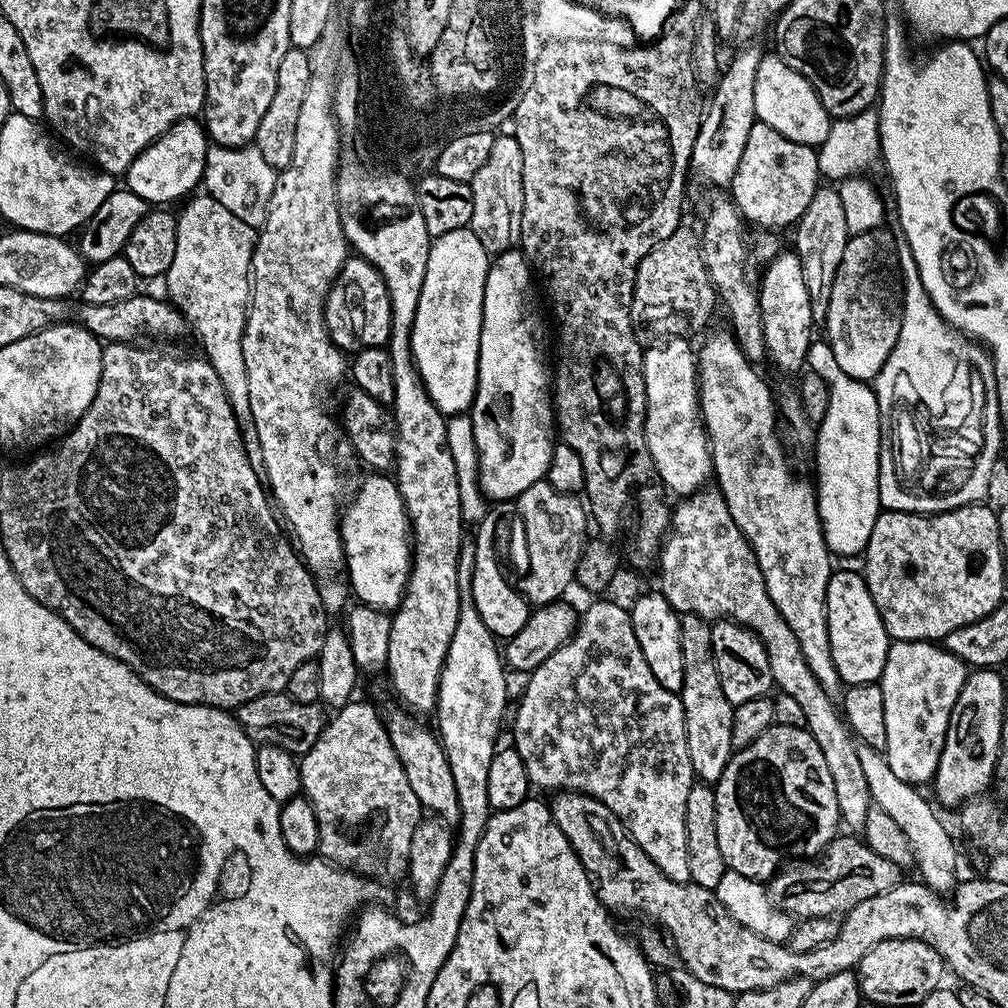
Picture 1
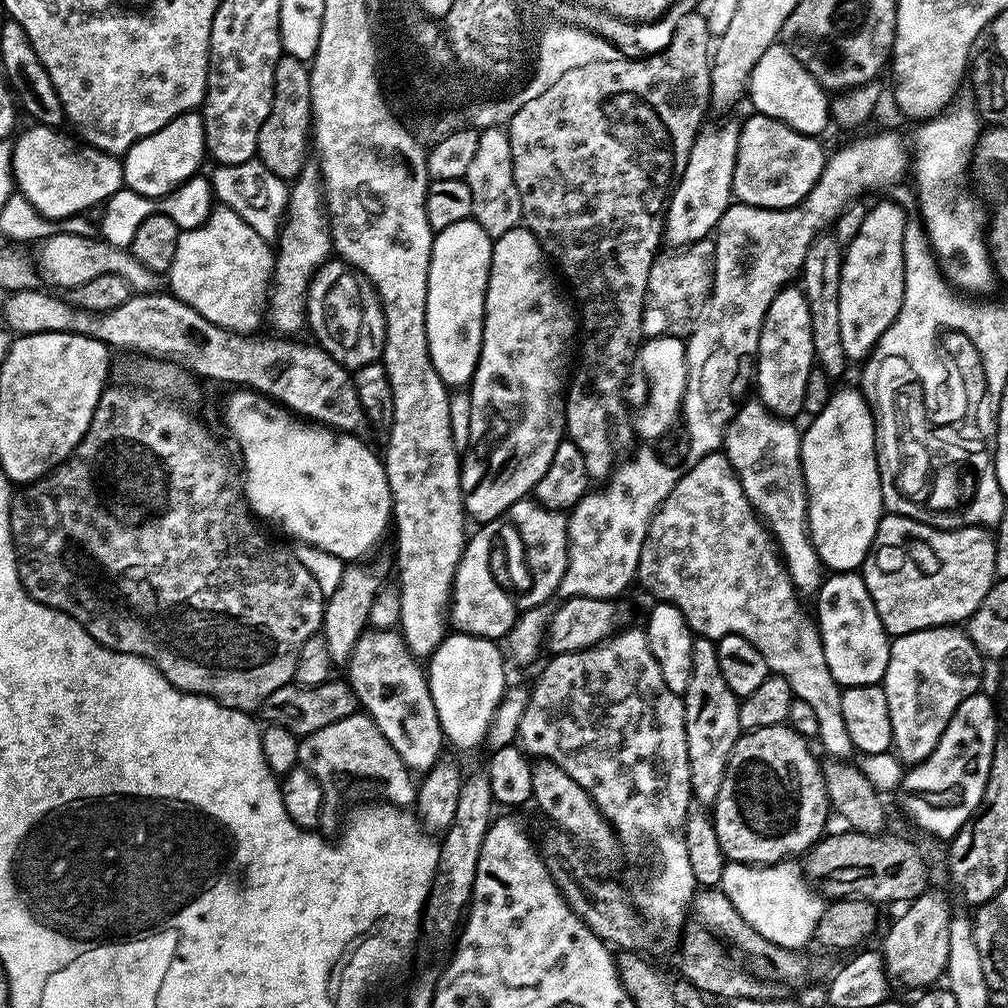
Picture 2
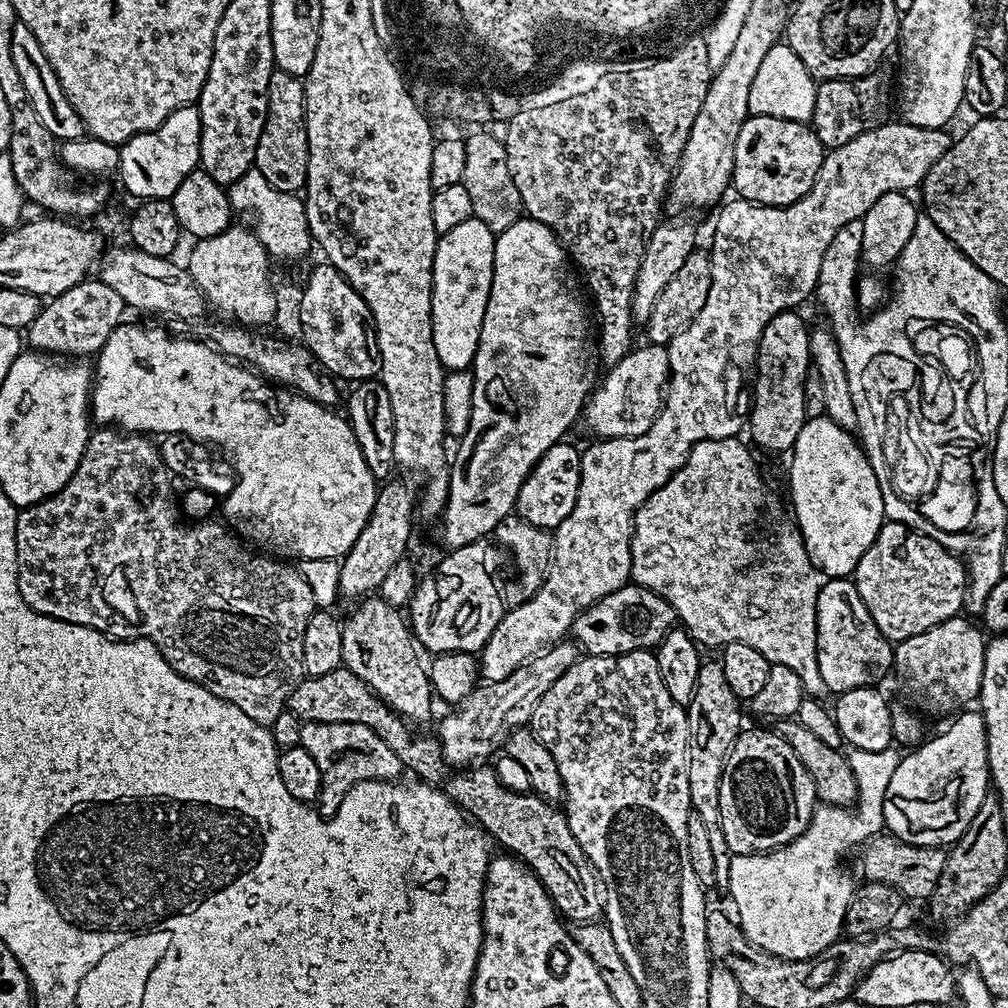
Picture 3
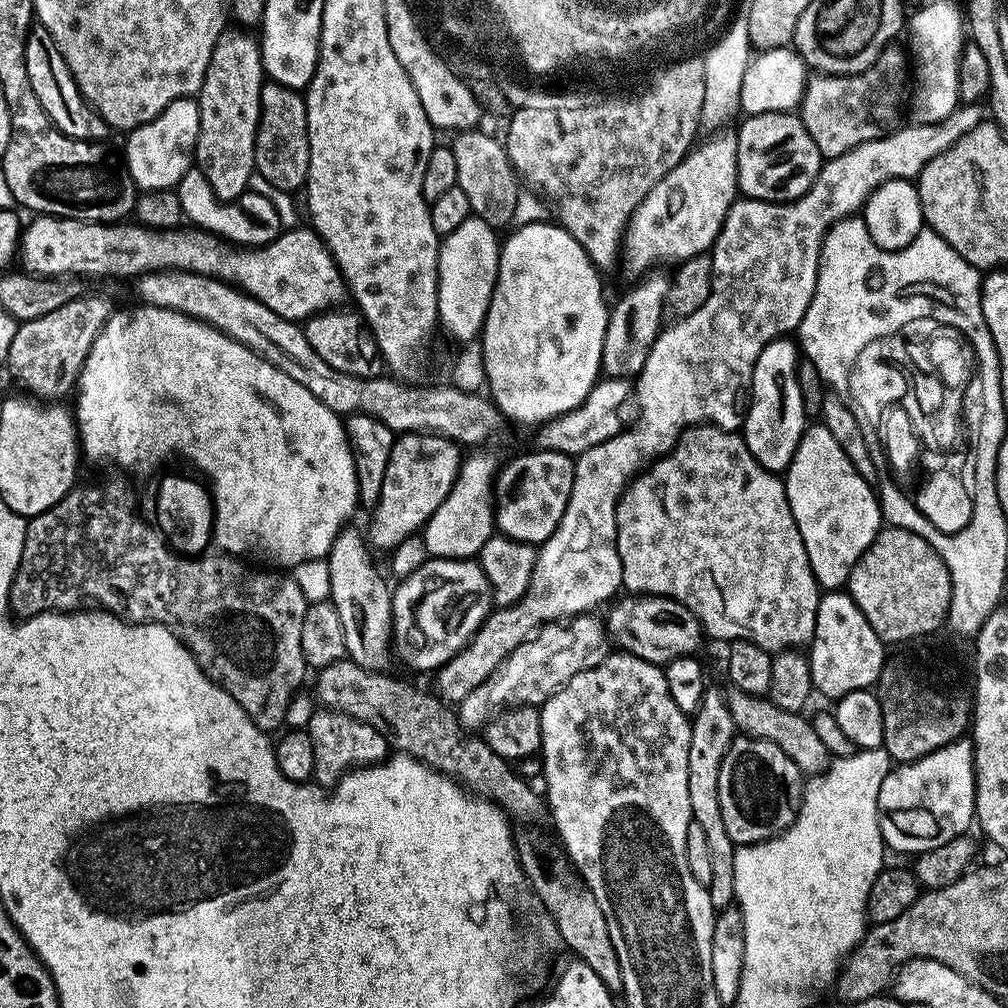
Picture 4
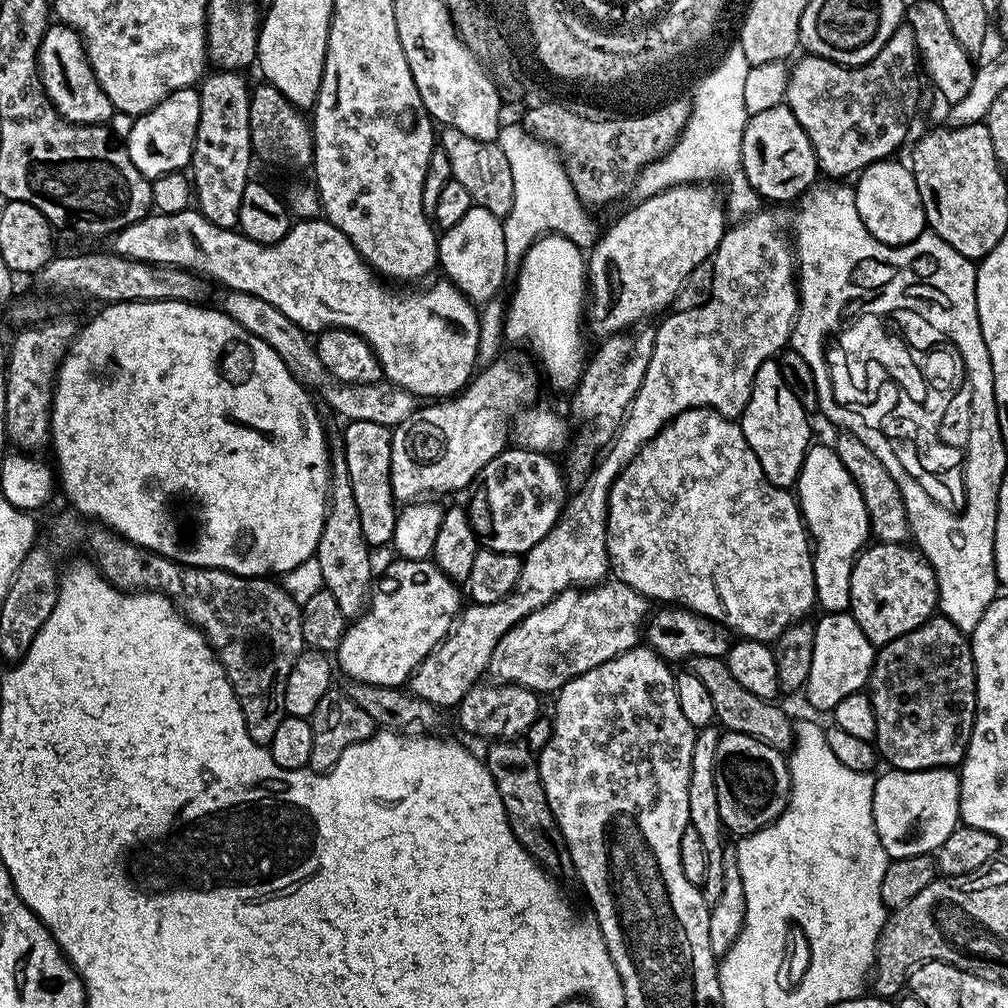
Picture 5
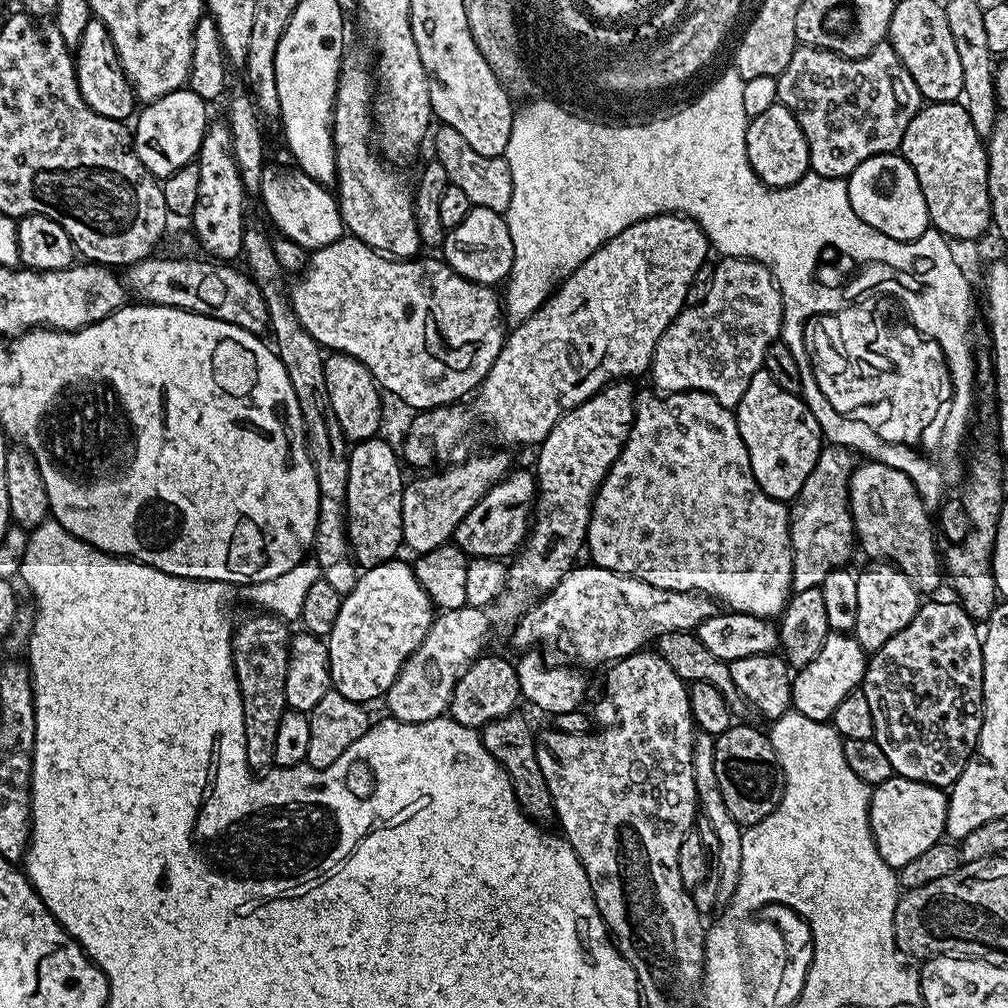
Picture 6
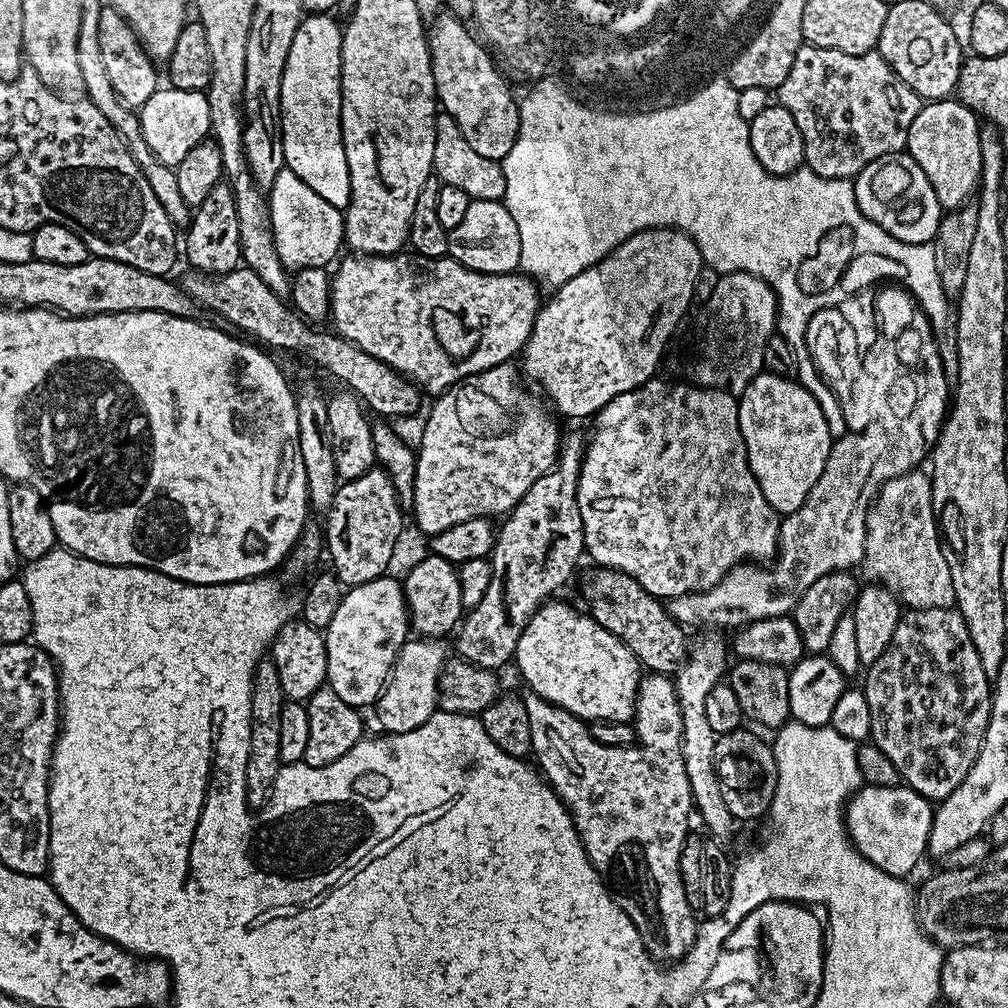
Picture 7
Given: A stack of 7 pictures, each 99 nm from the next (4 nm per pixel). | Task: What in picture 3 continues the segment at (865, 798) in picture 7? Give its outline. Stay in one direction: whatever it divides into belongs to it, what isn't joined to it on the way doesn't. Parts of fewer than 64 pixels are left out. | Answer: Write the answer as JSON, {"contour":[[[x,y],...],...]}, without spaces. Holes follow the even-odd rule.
{"contour":[[[964,710],[955,717],[956,721],[941,736],[925,739],[912,752],[901,755],[898,770],[890,778],[890,786],[886,786],[884,799],[884,828],[902,842],[914,846],[940,848],[951,846],[964,831],[966,826],[978,814],[978,806],[982,806],[984,797],[990,792],[988,774],[988,739],[984,729],[984,717],[979,711]]]}

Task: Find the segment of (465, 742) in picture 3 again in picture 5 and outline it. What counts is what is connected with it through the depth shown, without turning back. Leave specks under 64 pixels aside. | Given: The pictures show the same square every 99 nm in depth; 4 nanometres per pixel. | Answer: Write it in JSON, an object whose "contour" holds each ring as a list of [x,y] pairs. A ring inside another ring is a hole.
{"contour":[[[601,582],[587,590],[572,604],[568,617],[564,620],[564,596],[554,597],[549,604],[542,605],[507,632],[494,646],[494,654],[490,654],[487,675],[501,684],[521,684],[537,694],[555,694],[566,682],[578,678],[578,674],[586,674],[586,670],[594,670],[594,666],[602,666],[602,662],[610,662],[616,656],[622,656],[631,648],[637,647],[642,640],[642,629],[650,616],[648,597],[636,592],[630,586],[619,582]]]}

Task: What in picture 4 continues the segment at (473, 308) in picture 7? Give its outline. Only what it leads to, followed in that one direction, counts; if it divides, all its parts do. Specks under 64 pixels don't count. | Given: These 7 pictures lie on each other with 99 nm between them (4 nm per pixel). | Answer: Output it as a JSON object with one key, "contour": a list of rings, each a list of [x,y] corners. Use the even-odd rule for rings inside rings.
{"contour":[[[43,214],[27,221],[26,227],[23,229],[20,238],[20,250],[18,253],[19,263],[22,265],[23,271],[32,273],[33,276],[55,276],[57,278],[85,278],[84,276],[132,276],[131,278],[139,278],[146,272],[161,272],[167,268],[177,268],[178,270],[186,270],[187,272],[197,272],[203,276],[215,276],[218,280],[227,280],[229,284],[237,287],[242,292],[247,292],[258,302],[262,302],[266,306],[270,306],[270,310],[274,310],[274,314],[278,314],[287,320],[295,320],[297,322],[307,321],[308,317],[315,316],[325,310],[335,309],[346,300],[346,285],[343,276],[340,275],[340,268],[336,265],[336,260],[332,256],[332,252],[328,249],[324,240],[311,227],[292,226],[280,233],[276,240],[270,241],[263,247],[241,247],[233,246],[227,243],[219,236],[205,232],[203,229],[195,226],[181,226],[179,228],[171,228],[170,230],[158,230],[157,228],[144,228],[135,222],[113,222],[111,224],[93,224],[91,220],[75,220],[74,218],[66,218],[65,216],[46,216]]]}

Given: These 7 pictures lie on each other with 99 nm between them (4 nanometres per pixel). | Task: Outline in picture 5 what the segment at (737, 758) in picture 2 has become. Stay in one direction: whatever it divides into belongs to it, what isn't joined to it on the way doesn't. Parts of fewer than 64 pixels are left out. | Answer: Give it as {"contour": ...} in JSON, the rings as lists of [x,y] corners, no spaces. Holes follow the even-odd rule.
{"contour":[[[725,731],[720,737],[714,782],[718,786],[718,814],[725,829],[736,838],[749,836],[774,823],[787,810],[788,797],[792,794],[785,753],[758,738],[737,732]]]}

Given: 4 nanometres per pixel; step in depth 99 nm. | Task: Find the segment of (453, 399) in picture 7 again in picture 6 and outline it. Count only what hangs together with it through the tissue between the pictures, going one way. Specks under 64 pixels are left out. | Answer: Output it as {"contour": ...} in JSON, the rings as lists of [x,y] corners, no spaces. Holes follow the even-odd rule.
{"contour":[[[496,451],[500,452],[472,456],[453,468],[445,467],[443,470],[421,475],[424,476],[421,480],[416,480],[413,484],[411,481],[405,487],[402,498],[402,534],[404,544],[412,554],[423,554],[449,543],[455,537],[458,522],[462,522],[468,511],[509,475],[513,467],[511,458],[504,453],[507,451]]]}

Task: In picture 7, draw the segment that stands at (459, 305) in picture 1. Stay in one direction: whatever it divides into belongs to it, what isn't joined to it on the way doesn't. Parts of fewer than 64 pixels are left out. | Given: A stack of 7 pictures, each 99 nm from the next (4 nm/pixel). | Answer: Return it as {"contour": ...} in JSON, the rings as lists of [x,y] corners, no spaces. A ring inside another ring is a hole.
{"contour":[[[472,200],[461,224],[448,233],[448,256],[475,272],[515,273],[520,266],[520,239],[508,207],[499,200]]]}

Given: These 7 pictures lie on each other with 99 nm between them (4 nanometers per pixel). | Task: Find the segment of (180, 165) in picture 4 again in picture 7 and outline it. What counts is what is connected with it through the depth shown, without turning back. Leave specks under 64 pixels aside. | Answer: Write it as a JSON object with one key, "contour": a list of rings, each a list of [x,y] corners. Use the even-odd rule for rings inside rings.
{"contour":[[[160,86],[150,98],[138,109],[142,138],[146,138],[146,146],[167,168],[175,169],[186,153],[194,150],[198,142],[202,142],[211,133],[210,106],[204,92],[194,90],[178,90],[171,86]]]}

